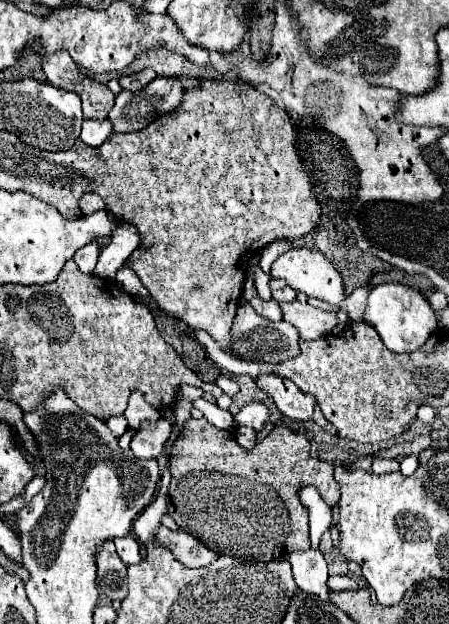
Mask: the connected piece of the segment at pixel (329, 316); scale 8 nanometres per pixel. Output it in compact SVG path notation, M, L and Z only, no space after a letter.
M302 301L282 303L280 307L284 311L284 321L292 323L300 331L302 339L306 339L306 341L328 335L338 321L336 311L322 311L318 307L302 303Z

